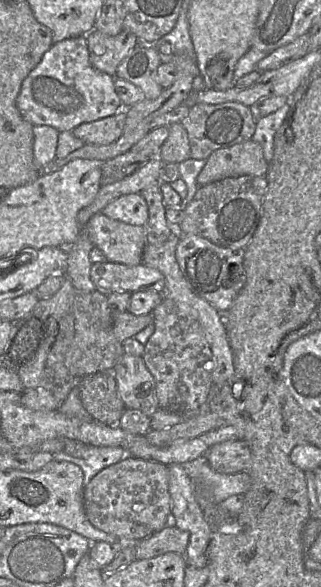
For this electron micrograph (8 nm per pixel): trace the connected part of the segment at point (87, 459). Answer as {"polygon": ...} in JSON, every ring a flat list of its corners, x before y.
{"polygon":[[67,441,65,452,52,454,57,461,67,461,80,467,83,472,84,487,104,468,125,458,126,451,121,447,92,446,78,441]]}

